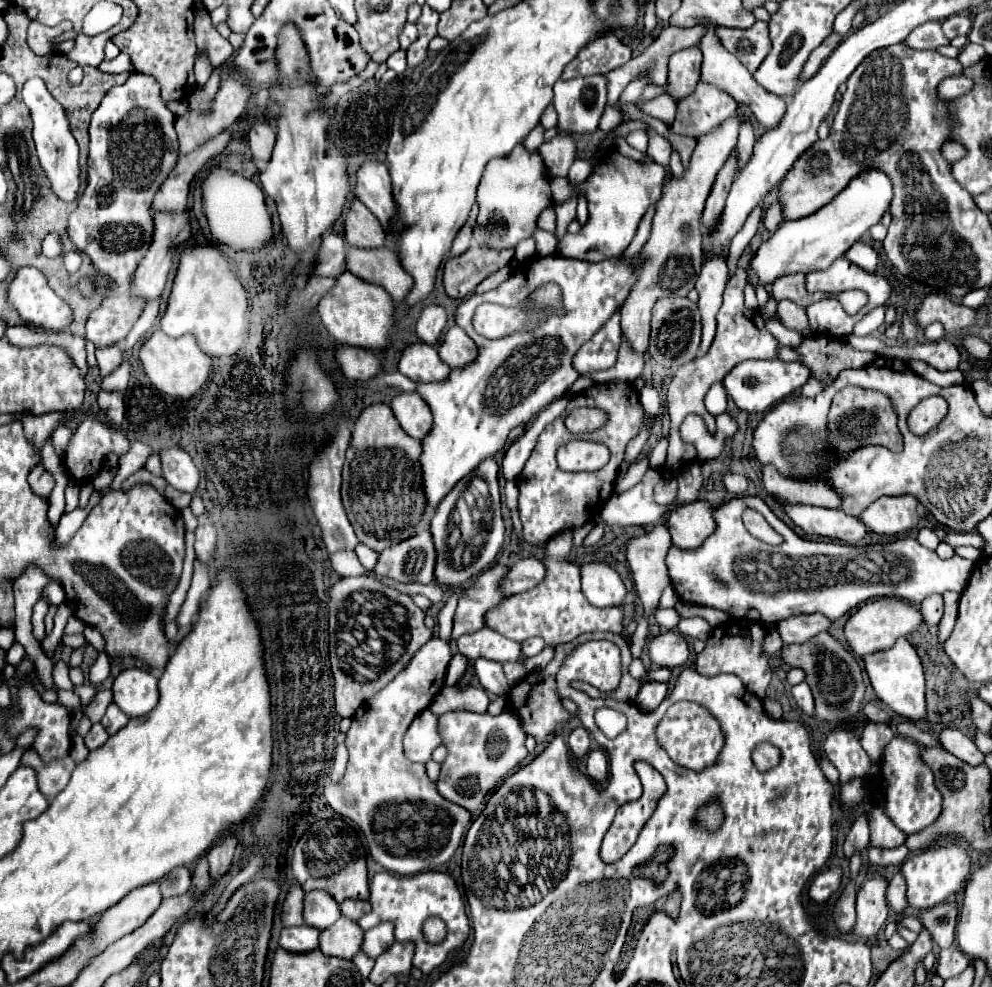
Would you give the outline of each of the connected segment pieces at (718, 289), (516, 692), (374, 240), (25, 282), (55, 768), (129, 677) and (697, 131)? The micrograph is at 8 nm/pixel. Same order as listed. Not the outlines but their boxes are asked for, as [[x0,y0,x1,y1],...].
[[697,257,729,353],[509,635,587,743],[345,199,385,249],[9,267,73,332],[21,749,75,799],[113,669,159,717],[669,81,737,137]]

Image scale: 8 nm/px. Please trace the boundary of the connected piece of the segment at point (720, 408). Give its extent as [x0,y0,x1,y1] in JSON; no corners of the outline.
[705,383,727,417]

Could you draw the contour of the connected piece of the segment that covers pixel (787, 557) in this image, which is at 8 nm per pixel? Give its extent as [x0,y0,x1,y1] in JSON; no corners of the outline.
[667,497,973,625]

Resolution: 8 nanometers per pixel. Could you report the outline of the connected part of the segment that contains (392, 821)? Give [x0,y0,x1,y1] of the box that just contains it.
[325,639,471,875]

